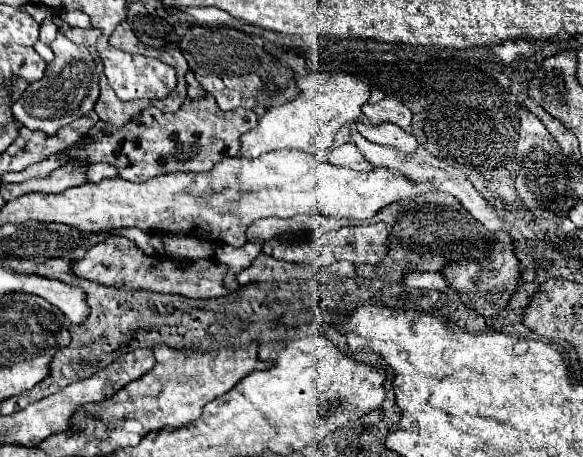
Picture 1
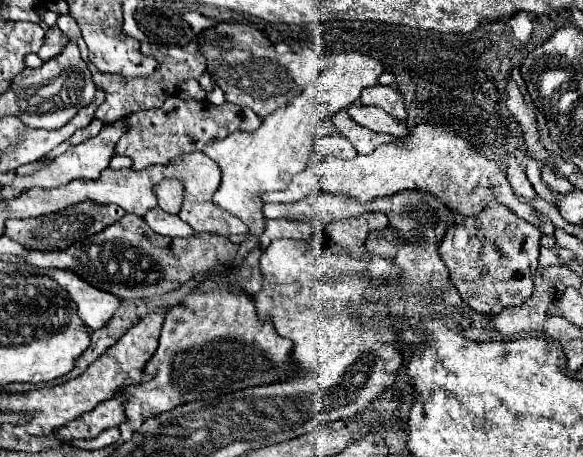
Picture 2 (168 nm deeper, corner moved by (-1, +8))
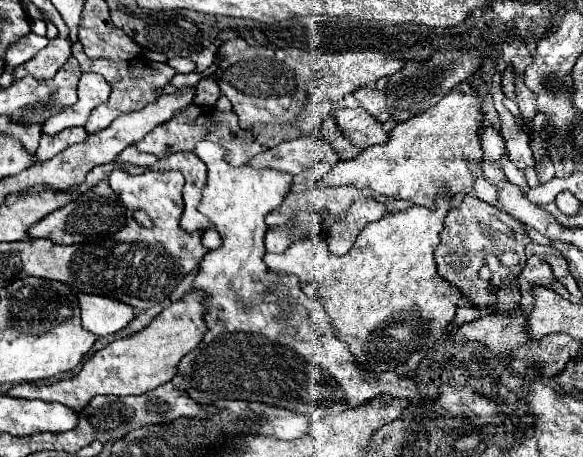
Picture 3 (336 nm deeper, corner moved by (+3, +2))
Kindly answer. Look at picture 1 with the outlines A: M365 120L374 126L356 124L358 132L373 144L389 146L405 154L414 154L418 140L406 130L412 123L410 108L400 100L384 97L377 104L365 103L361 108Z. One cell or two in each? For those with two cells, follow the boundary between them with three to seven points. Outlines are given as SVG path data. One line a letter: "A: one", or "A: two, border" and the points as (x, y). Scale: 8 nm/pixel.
A: two, border (374, 125), (390, 122), (396, 123), (405, 130)

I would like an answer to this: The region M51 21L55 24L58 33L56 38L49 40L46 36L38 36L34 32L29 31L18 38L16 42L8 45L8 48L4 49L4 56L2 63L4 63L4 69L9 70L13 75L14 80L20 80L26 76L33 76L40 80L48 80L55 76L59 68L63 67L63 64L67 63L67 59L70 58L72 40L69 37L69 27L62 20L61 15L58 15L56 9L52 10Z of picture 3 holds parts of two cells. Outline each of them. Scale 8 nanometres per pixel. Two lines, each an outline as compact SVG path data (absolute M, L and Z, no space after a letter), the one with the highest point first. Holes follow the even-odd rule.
M56 9L52 10L51 21L55 24L58 33L56 38L49 40L47 46L26 64L20 64L19 67L10 68L10 74L14 80L20 80L26 76L33 76L40 80L48 80L55 76L59 68L67 63L70 58L72 40L69 37L69 27L58 15Z
M29 31L28 34L21 36L16 42L4 49L4 56L1 61L4 63L4 69L10 70L10 68L19 67L20 64L26 64L41 49L45 48L47 43L49 43L49 39L46 36L38 36L34 32Z

